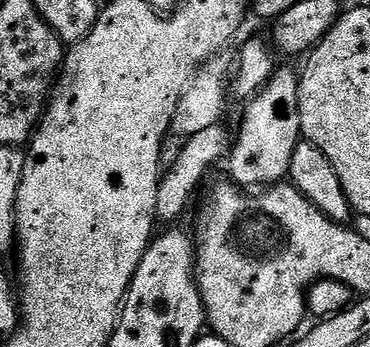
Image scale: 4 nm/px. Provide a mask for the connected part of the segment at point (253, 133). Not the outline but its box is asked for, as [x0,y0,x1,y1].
[227,66,302,190]

